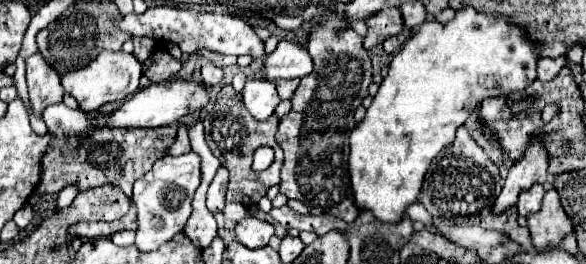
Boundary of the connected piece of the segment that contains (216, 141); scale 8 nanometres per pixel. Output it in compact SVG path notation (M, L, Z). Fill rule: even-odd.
M224 86L222 92L216 96L214 106L204 116L204 128L206 128L206 140L214 156L220 158L222 166L230 170L230 184L228 192L236 194L240 190L240 196L228 196L228 202L240 202L244 206L254 206L262 196L266 196L268 188L280 182L280 168L282 168L282 148L278 146L274 134L278 130L278 116L272 114L268 120L260 122L248 114L248 110L242 104L242 96L234 92L232 86ZM270 146L276 152L274 164L264 172L252 172L252 156L256 148Z

